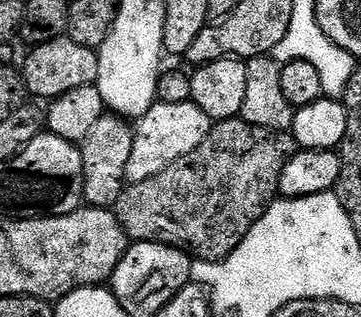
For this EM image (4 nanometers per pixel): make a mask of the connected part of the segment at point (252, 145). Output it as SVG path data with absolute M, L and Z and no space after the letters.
M242 117L224 119L216 122L214 126L212 126L211 131L205 137L205 141L201 141L201 145L197 145L197 149L193 149L193 153L189 153L185 157L173 161L168 167L161 169L161 173L157 173L145 181L124 186L121 197L114 205L114 213L121 221L123 232L127 235L128 240L138 241L140 243L164 243L170 247L176 247L177 249L187 252L188 255L199 261L222 261L234 253L237 245L241 245L241 241L253 229L253 225L265 214L268 207L275 202L279 195L281 169L285 169L285 165L295 155L296 150L297 144L295 136L292 135L290 131L261 129L261 125L249 125Z

